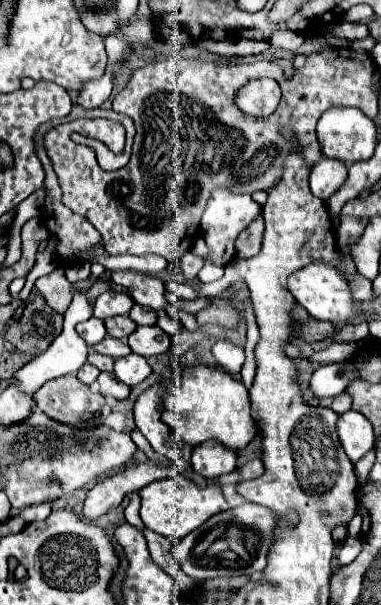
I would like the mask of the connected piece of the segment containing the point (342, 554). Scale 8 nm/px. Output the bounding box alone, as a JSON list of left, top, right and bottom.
[336,537,362,565]

